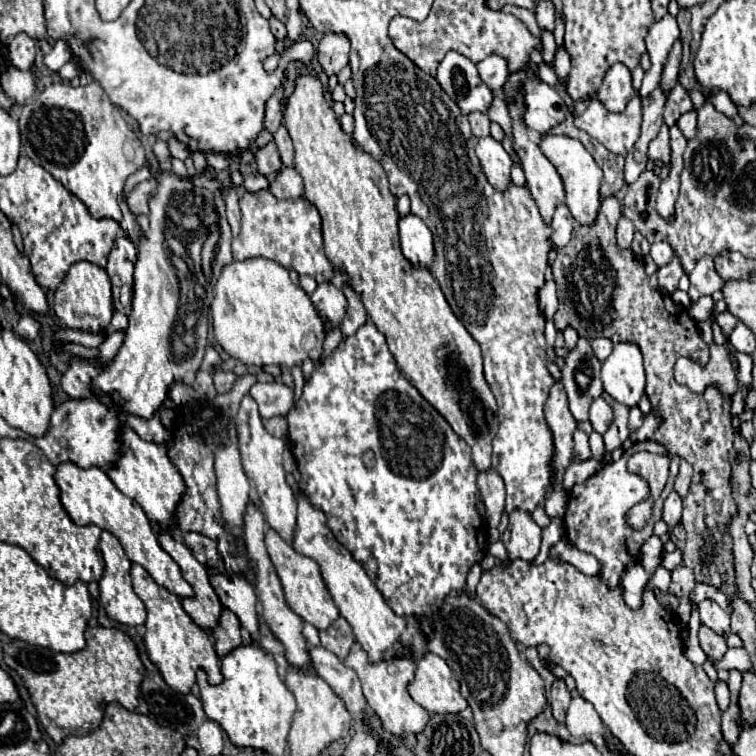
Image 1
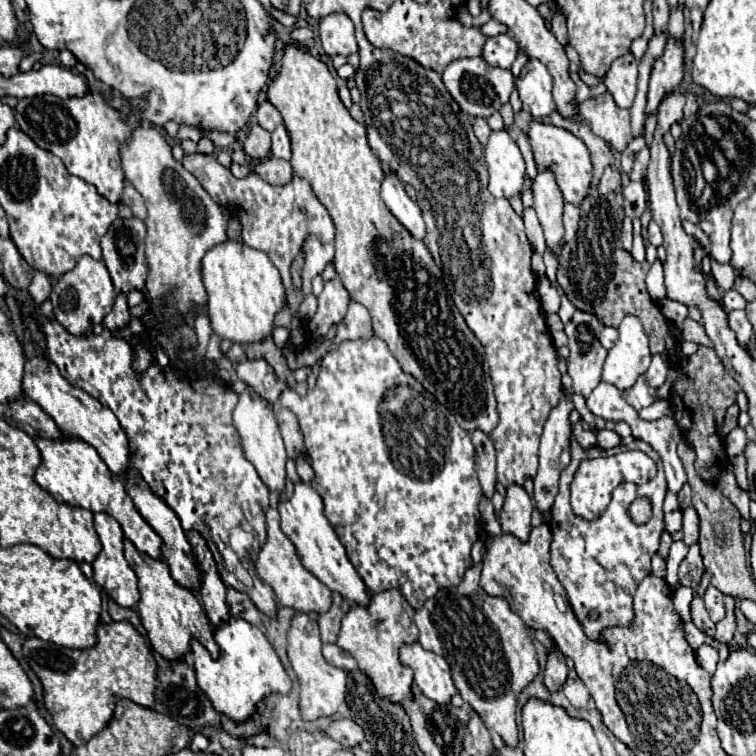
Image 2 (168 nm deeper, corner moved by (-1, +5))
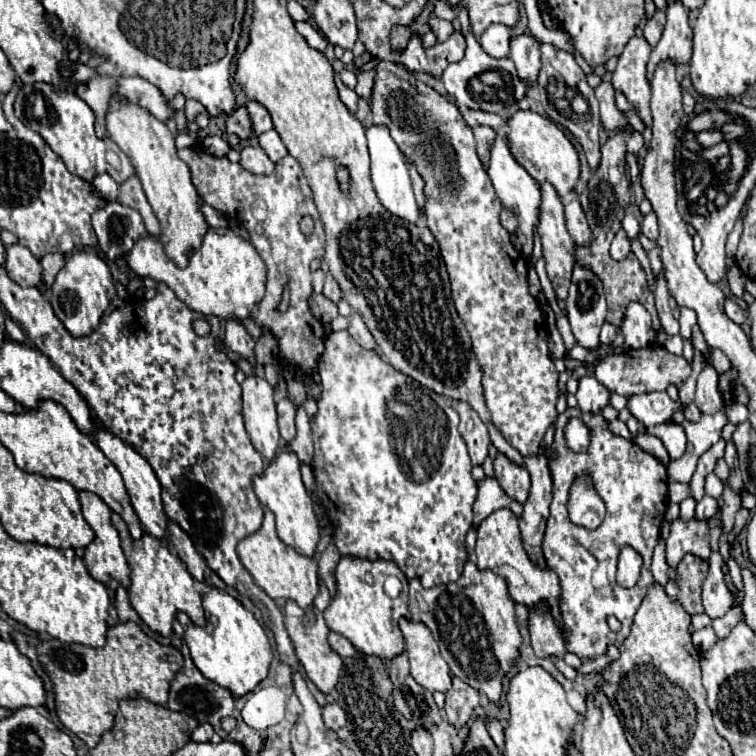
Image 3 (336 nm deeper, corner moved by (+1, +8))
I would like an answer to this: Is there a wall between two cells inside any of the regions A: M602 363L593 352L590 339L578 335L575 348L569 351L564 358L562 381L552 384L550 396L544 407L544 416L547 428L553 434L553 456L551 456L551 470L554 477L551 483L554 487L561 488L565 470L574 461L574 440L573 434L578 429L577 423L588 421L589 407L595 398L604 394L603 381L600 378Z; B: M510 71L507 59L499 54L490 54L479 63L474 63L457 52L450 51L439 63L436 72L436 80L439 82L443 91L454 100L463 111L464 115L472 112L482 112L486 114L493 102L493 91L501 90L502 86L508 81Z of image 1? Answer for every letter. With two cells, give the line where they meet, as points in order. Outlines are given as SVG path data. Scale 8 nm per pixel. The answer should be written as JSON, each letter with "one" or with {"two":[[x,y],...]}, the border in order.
{"A":{"two":[[562,381],[569,411],[579,421]]},"B":{"two":[[476,63],[475,67],[479,78],[492,91]]}}

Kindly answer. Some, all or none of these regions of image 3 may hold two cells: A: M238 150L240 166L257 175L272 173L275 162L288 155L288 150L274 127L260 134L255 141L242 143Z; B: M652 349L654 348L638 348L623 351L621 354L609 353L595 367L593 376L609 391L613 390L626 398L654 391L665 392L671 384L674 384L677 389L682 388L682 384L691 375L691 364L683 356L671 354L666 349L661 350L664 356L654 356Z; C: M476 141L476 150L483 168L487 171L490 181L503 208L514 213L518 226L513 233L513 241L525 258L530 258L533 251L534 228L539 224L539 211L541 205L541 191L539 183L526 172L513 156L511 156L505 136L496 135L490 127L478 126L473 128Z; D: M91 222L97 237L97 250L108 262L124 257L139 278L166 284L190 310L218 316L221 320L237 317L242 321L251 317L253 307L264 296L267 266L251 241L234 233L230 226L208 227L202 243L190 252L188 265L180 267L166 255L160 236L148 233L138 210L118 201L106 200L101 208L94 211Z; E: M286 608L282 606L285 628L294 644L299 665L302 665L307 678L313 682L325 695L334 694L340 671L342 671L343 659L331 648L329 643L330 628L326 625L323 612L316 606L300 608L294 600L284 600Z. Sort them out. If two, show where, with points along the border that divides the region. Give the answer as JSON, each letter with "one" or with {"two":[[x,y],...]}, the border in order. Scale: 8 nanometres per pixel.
{"A":{"two":[[255,140],[261,150],[274,163]]},"B":"one","C":{"two":[[497,135],[492,142],[486,169]]},"D":{"two":[[148,233],[141,236],[131,246],[125,257]]},"E":"one"}

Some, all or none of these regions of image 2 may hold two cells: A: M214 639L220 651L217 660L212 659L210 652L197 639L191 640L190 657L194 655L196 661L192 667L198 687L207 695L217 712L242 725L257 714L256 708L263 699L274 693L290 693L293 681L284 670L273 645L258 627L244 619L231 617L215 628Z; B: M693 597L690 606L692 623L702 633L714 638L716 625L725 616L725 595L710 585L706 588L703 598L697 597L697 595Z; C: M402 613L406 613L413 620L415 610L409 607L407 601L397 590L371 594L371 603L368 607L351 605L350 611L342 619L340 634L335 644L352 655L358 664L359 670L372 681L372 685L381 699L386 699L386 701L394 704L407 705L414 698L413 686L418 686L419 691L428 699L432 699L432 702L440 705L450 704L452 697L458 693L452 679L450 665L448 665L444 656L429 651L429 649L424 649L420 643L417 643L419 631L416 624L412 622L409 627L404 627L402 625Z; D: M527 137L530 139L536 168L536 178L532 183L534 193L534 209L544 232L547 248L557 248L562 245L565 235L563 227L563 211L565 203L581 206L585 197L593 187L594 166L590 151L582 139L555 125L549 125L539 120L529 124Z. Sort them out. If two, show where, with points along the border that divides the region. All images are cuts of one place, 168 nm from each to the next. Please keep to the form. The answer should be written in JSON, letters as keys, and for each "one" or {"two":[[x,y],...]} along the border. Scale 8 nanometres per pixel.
{"A":"one","B":{"two":[[703,598],[704,608],[716,624]]},"C":{"two":[[416,642],[403,645],[399,649],[398,654],[399,662],[411,671],[415,685]]},"D":{"two":[[538,170],[544,167],[548,168],[555,176],[565,202]]}}

